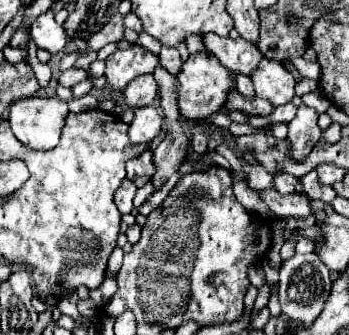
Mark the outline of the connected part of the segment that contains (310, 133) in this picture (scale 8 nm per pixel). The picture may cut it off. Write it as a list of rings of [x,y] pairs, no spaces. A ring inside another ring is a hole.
[[[301,105],[295,119],[289,123],[289,157],[293,161],[305,159],[309,151],[317,145],[323,131],[317,125],[317,113],[311,107]]]

